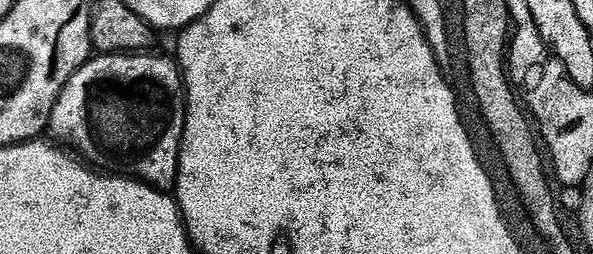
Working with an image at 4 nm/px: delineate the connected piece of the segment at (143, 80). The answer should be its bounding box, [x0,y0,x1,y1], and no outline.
[48,52,185,192]

